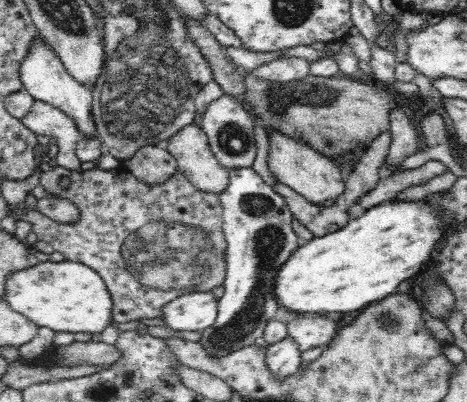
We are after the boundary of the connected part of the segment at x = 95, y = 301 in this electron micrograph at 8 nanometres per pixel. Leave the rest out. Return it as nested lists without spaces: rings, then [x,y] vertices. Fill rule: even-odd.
[[[40,262],[14,270],[6,276],[2,298],[12,310],[55,332],[100,334],[112,319],[112,299],[106,283],[93,268],[77,262]]]

